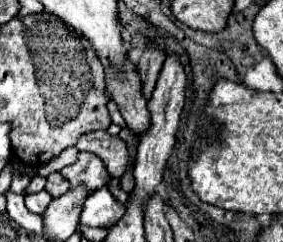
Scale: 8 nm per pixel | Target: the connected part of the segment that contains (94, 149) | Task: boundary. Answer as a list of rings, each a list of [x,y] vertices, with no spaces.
[[[90,131],[80,135],[76,149],[90,151],[106,161],[106,169],[114,177],[122,177],[128,163],[128,149],[120,137],[108,135],[108,131]]]

